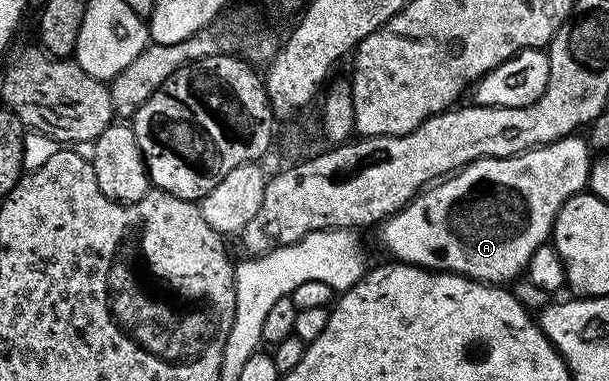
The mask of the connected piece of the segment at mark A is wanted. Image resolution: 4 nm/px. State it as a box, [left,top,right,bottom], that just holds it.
[382,134,592,284]

